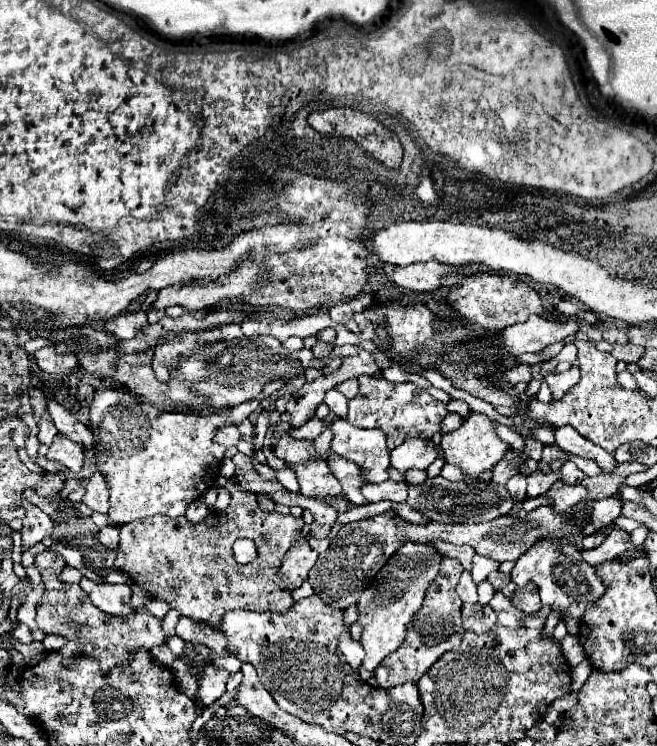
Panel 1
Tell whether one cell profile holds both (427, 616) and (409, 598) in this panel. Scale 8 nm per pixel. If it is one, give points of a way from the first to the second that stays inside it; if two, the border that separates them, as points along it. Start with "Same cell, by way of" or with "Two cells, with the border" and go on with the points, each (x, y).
Two cells, with the border (390, 656), (393, 652), (396, 652), (396, 649), (400, 648), (402, 641), (404, 641), (408, 623), (421, 609), (426, 591), (439, 573), (441, 556)

